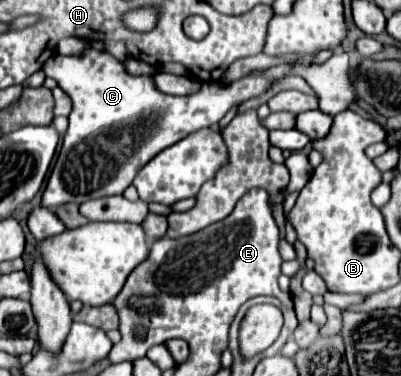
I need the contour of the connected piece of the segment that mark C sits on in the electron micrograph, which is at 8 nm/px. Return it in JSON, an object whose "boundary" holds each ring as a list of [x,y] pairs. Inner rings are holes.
{"boundary":[[[87,48],[87,54],[77,58],[57,54],[43,64],[43,72],[53,78],[73,102],[69,128],[41,198],[41,206],[51,212],[69,202],[83,204],[93,198],[123,194],[139,168],[161,150],[195,130],[217,124],[233,104],[241,104],[269,88],[269,80],[245,76],[225,88],[221,88],[219,82],[205,82],[195,94],[171,96],[159,92],[151,76],[131,76],[109,52],[101,54],[93,48]]]}

